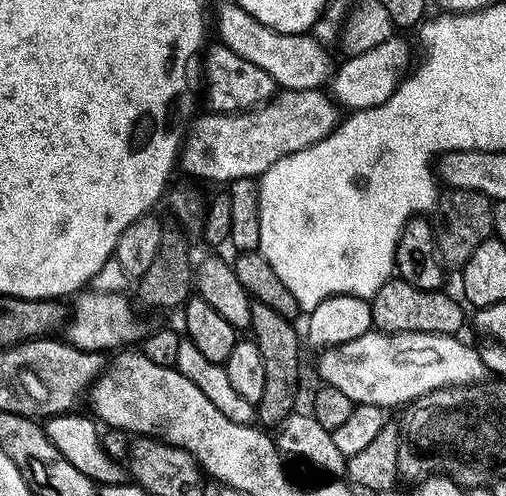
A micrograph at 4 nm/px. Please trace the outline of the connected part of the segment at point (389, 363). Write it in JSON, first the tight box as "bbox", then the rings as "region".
{"bbox":[320,330,486,410],"region":[[[370,330],[345,344],[328,346],[320,356],[320,376],[325,385],[342,390],[353,405],[372,404],[375,408],[391,410],[407,406],[412,401],[438,388],[452,388],[456,385],[471,385],[472,380],[486,376],[486,369],[477,349],[463,344],[456,336],[422,334],[421,332],[378,332]]]}

